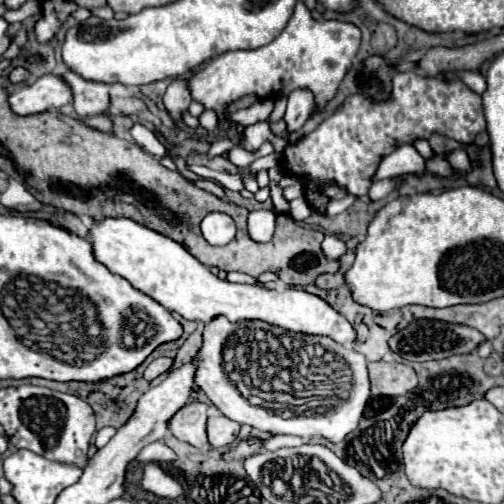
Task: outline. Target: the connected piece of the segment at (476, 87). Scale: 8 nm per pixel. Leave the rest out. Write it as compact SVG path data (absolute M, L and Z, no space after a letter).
M457 71L455 77L461 79L471 91L475 91L479 95L485 91L485 77L479 75L479 73L475 73L475 71Z

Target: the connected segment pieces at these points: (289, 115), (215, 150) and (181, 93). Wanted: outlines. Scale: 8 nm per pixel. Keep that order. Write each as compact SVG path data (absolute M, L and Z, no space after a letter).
M295 89L289 95L289 103L287 103L287 113L285 113L285 121L287 121L287 129L291 131L299 131L305 121L317 111L315 105L315 95L309 89Z
M224 138L214 142L210 146L207 154L209 158L214 158L215 155L224 154L226 151L230 151L235 144L230 139Z
M173 79L165 91L163 103L165 103L165 107L173 119L181 119L181 113L187 111L189 103L191 103L189 81L187 79Z

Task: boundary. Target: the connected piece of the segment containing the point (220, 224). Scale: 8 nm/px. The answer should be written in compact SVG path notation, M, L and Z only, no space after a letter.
M209 213L201 223L203 237L211 245L227 245L235 237L235 221L225 213Z

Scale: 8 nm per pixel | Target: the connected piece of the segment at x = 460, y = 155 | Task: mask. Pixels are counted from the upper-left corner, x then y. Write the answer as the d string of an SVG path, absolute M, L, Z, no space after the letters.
M455 149L455 151L449 151L445 155L447 163L457 169L457 171L463 171L463 173L471 173L471 161L469 161L469 155L465 149Z

